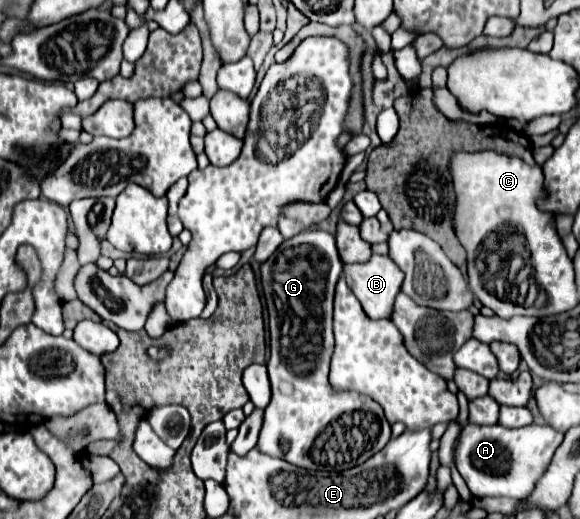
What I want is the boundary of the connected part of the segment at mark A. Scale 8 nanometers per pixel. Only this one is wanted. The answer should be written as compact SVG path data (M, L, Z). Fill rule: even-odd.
M466 424L462 430L462 440L456 450L456 468L470 488L472 496L506 496L524 500L532 494L536 482L548 468L552 454L560 446L564 434L552 426L530 424L524 428L504 428L496 426L476 426Z

